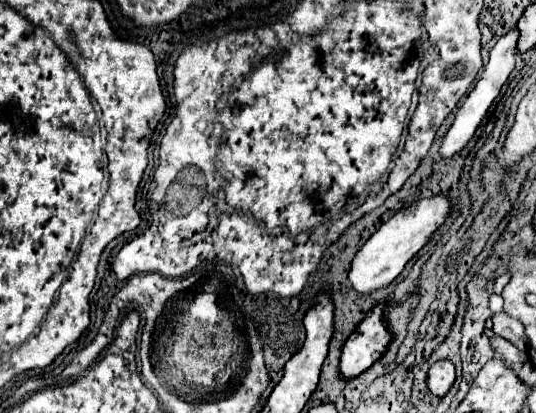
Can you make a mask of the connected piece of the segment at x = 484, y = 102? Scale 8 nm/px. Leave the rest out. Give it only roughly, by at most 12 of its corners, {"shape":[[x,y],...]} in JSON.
{"shape":[[517,29],[493,47],[475,89],[441,139],[443,159],[471,141],[515,69]]}

